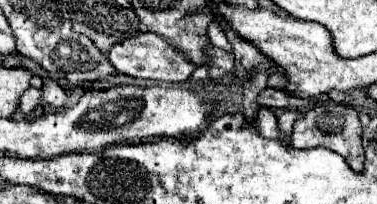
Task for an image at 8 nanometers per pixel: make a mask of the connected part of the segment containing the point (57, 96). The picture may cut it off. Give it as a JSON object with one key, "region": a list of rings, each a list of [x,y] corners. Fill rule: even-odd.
{"region":[[[47,79],[42,86],[42,98],[46,104],[54,106],[54,108],[62,108],[66,104],[66,92],[64,88],[54,82],[54,80]]]}

